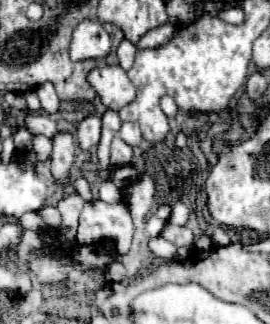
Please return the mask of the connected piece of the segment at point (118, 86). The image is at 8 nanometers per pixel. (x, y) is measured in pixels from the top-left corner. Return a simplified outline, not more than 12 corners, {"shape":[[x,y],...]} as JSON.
{"shape":[[118,65],[92,69],[86,79],[102,105],[118,111],[136,97]]}

